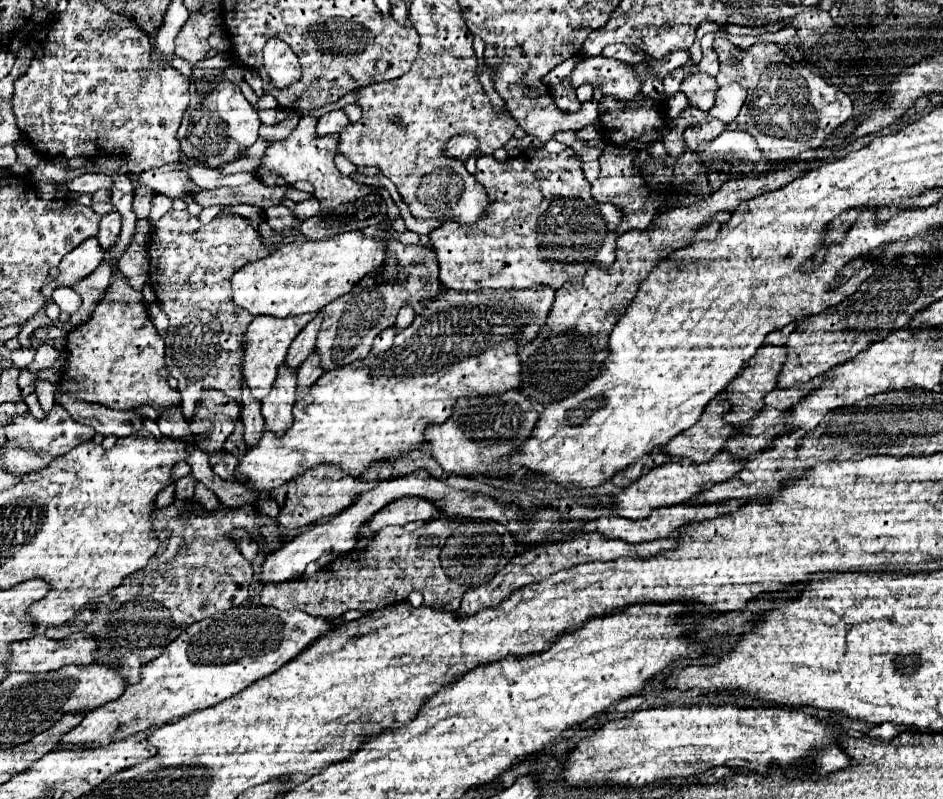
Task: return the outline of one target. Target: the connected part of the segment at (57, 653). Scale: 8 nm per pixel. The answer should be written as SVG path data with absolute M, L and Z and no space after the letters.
M39 632L31 640L11 644L11 658L9 658L7 670L9 672L51 672L67 664L93 664L97 660L95 652L97 652L97 640L93 640L93 636L89 634L77 632L63 640L49 640L45 634Z

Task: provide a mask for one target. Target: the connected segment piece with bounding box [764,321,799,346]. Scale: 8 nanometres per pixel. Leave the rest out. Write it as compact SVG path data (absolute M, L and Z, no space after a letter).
M794 321L791 324L783 327L780 330L769 333L764 341L766 345L783 346L786 344L788 336L797 329L799 321Z

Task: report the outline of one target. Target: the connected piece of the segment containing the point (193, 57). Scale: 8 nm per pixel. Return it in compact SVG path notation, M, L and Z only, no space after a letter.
M215 10L195 12L183 24L181 32L175 40L175 56L187 60L191 66L203 60L205 54L211 50L207 38L219 28L219 14Z

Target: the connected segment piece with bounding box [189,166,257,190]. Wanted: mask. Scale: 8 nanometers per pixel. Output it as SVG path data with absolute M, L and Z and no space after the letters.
M193 166L189 172L191 180L207 190L213 188L221 188L221 186L239 186L239 184L249 184L249 182L257 182L257 178L249 176L247 172L241 174L223 174L221 170L213 170L213 168L201 168L201 166Z

